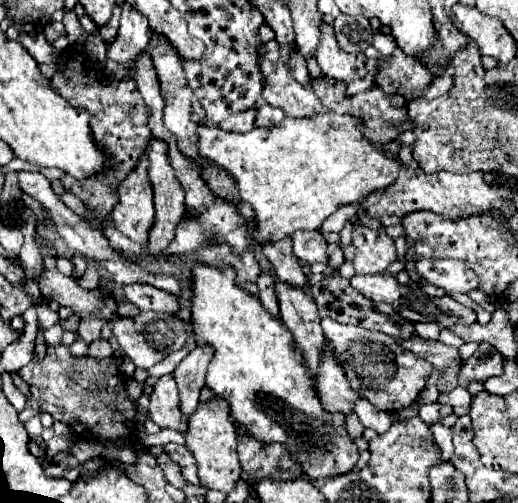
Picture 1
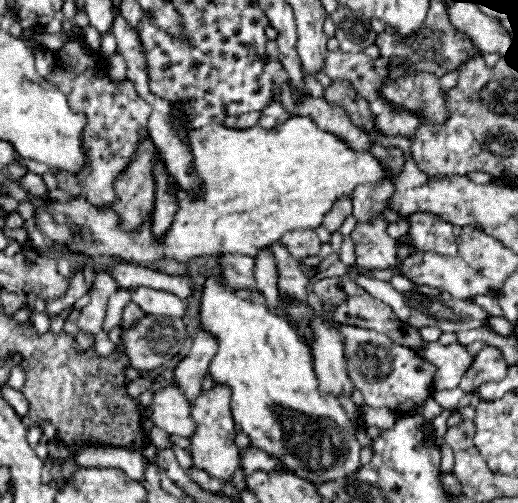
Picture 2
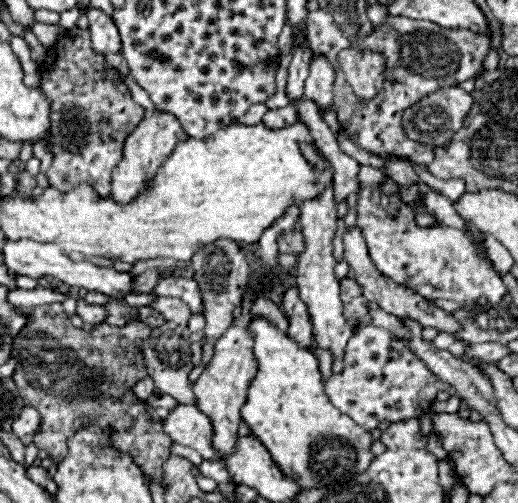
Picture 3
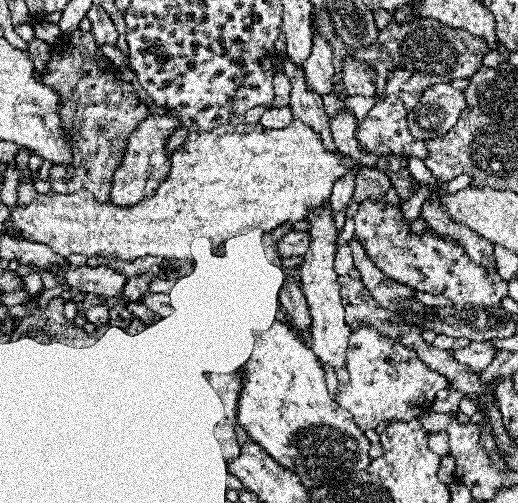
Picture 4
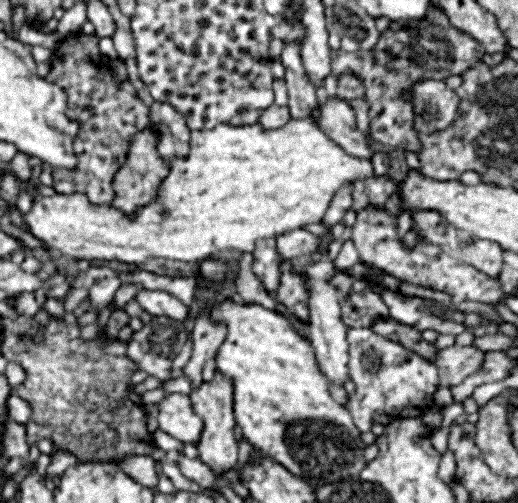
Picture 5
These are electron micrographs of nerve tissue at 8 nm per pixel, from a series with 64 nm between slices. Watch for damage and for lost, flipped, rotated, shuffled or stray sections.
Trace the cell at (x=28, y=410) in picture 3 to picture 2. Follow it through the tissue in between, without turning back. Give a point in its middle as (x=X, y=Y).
(x=16, y=399)

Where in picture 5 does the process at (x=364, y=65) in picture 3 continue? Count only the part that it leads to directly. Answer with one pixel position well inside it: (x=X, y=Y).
(x=349, y=88)

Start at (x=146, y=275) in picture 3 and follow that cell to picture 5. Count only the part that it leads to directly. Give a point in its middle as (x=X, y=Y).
(x=122, y=297)

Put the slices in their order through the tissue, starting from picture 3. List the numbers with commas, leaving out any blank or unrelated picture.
3, 4, 5, 2, 1

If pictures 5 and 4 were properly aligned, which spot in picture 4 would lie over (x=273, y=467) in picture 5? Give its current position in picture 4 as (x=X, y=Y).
(x=273, y=467)

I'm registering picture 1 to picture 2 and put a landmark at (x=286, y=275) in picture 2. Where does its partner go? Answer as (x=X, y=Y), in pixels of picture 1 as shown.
(x=286, y=275)

